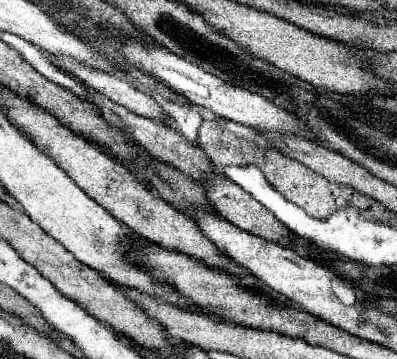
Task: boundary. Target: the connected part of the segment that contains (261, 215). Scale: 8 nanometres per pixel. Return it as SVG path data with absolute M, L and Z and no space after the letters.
M217 176L217 180L205 188L207 190L207 196L209 200L213 202L213 206L217 208L217 212L229 220L231 224L235 224L237 228L243 228L245 232L253 232L255 236L263 238L263 240L269 240L269 242L275 242L275 244L281 244L285 248L293 248L293 240L291 240L291 234L289 234L289 228L285 224L281 224L263 204L259 204L253 196L249 196L243 188L239 188L237 184L233 184L231 180L225 180L225 176Z

